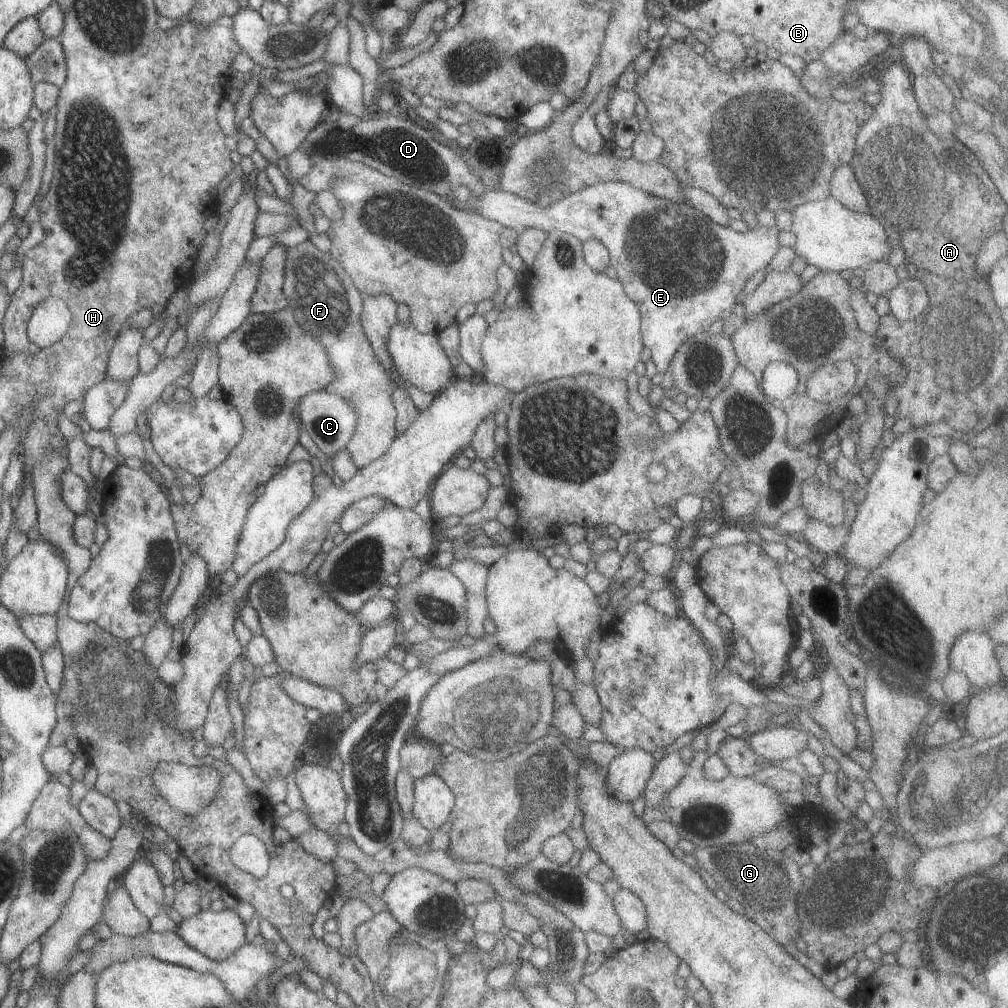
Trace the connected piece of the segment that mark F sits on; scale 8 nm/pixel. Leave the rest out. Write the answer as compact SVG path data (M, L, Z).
M309 240L286 246L285 252L282 293L288 302L287 308L292 310L297 324L321 343L334 368L334 379L323 390L348 400L355 409L354 433L343 450L347 451L355 468L361 468L377 460L396 436L396 410L391 402L396 385L374 357L360 321L363 296L355 290L341 265Z

